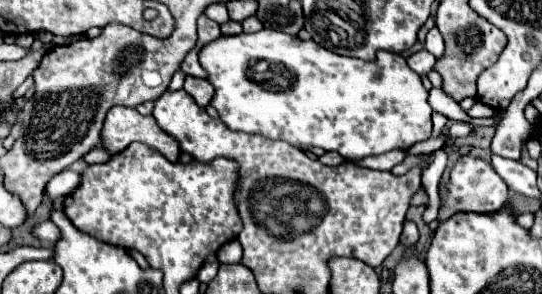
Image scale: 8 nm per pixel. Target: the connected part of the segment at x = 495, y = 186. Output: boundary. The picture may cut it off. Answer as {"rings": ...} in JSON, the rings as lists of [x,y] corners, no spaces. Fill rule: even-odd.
{"rings":[[[459,156],[455,166],[451,168],[451,176],[447,182],[447,200],[439,210],[439,222],[447,220],[453,212],[477,212],[477,214],[493,214],[507,204],[509,188],[501,180],[501,176],[481,158],[475,156]]]}

